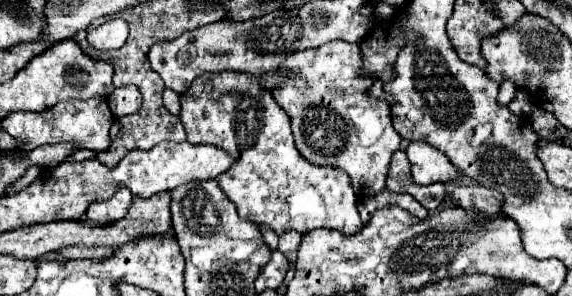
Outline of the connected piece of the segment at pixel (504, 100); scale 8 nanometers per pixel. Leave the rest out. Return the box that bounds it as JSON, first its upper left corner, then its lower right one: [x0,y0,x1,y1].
[498,80,516,106]

